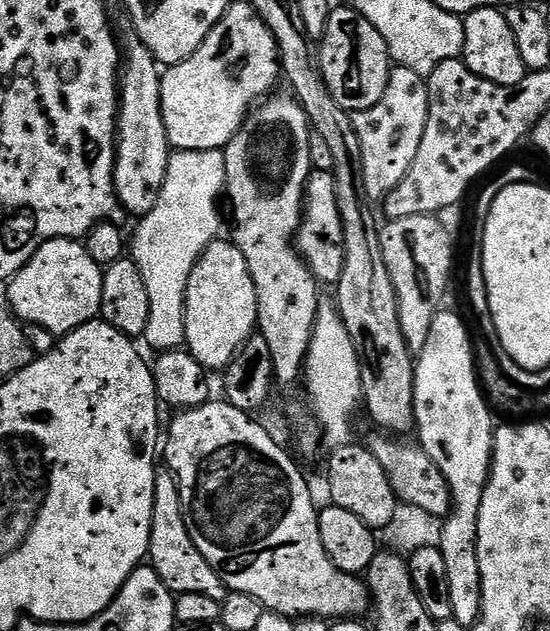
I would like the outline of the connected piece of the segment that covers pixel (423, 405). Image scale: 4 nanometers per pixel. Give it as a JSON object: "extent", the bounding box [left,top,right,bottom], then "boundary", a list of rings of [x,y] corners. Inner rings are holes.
{"extent":[415,308,495,535],"boundary":[[[448,308],[442,309],[431,324],[431,336],[427,336],[427,344],[423,344],[415,358],[415,434],[421,437],[421,449],[436,464],[439,472],[443,472],[449,491],[453,494],[452,511],[443,522],[449,534],[472,535],[477,529],[479,504],[489,483],[489,465],[493,462],[495,421],[492,416],[491,407],[479,385],[469,327],[460,313],[453,311],[452,314]]]}

